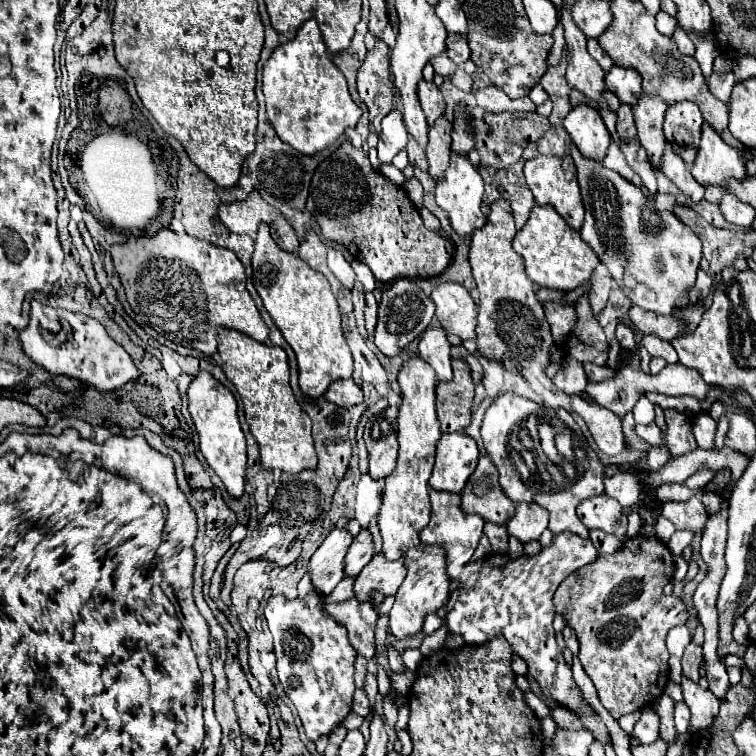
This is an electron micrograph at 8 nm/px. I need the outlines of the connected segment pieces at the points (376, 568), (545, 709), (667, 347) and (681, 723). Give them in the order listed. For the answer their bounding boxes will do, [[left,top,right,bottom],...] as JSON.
[[354,553,406,603],[524,691,550,719],[642,335,678,363],[674,703,690,733]]

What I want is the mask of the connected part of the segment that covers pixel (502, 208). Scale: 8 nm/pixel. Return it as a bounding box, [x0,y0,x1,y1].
[470,199,624,455]

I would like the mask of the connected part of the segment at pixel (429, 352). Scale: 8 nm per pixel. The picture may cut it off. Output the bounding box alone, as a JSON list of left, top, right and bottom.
[418,329,452,381]

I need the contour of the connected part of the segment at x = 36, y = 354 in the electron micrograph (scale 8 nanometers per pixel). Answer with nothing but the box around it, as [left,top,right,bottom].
[22,313,140,391]

